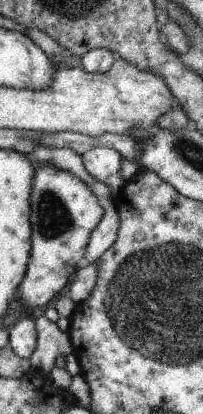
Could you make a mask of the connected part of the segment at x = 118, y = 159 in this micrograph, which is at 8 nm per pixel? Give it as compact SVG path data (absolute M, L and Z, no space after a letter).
M99 145L83 153L81 158L90 175L111 187L111 198L114 199L117 191L127 181L120 178L123 157L116 150Z

